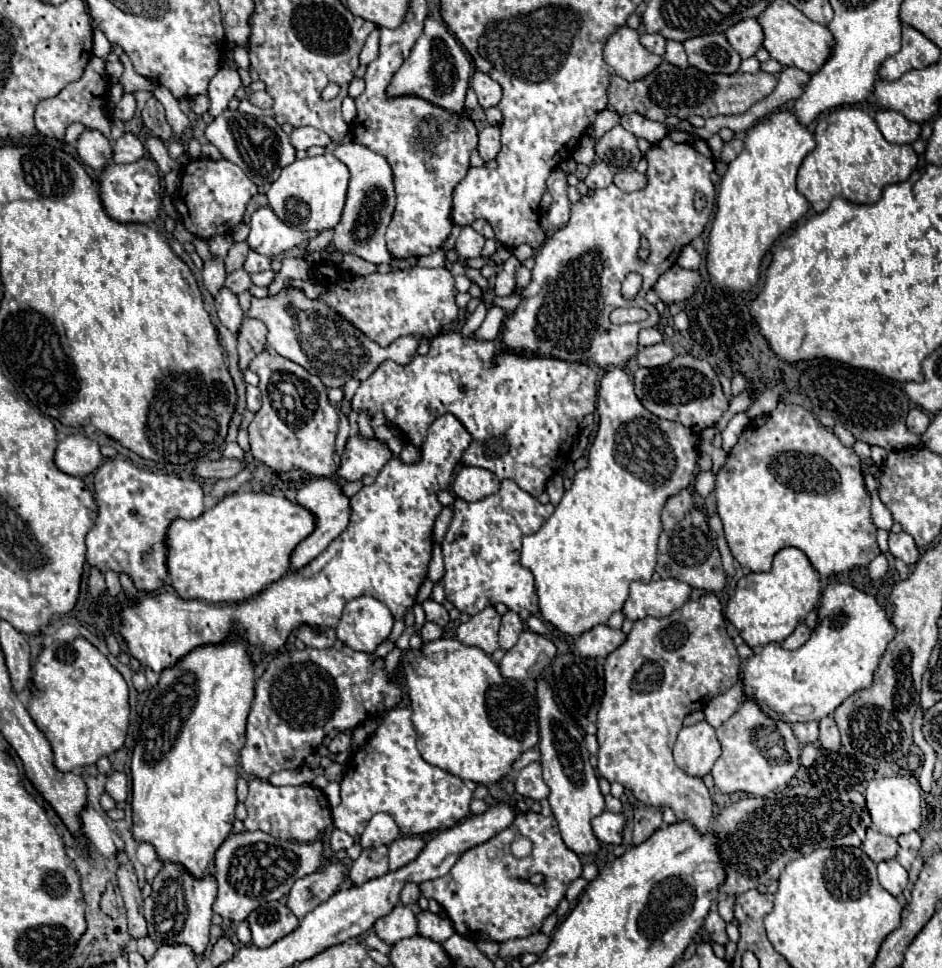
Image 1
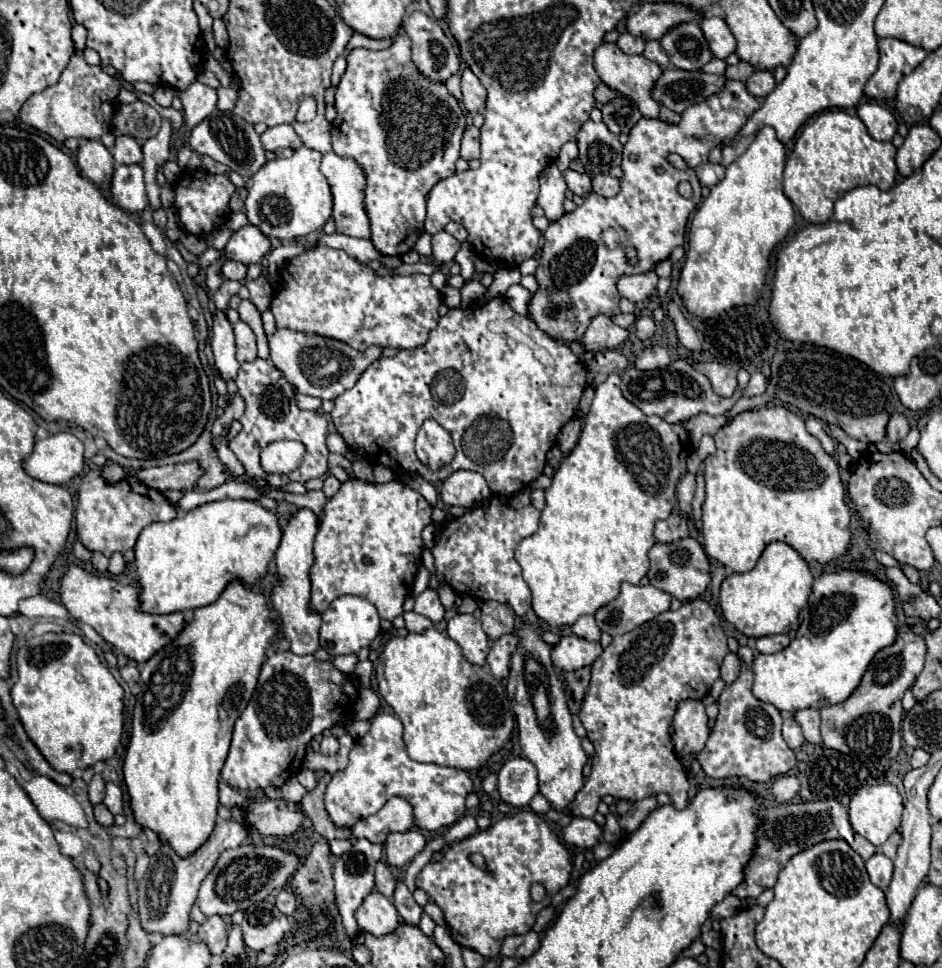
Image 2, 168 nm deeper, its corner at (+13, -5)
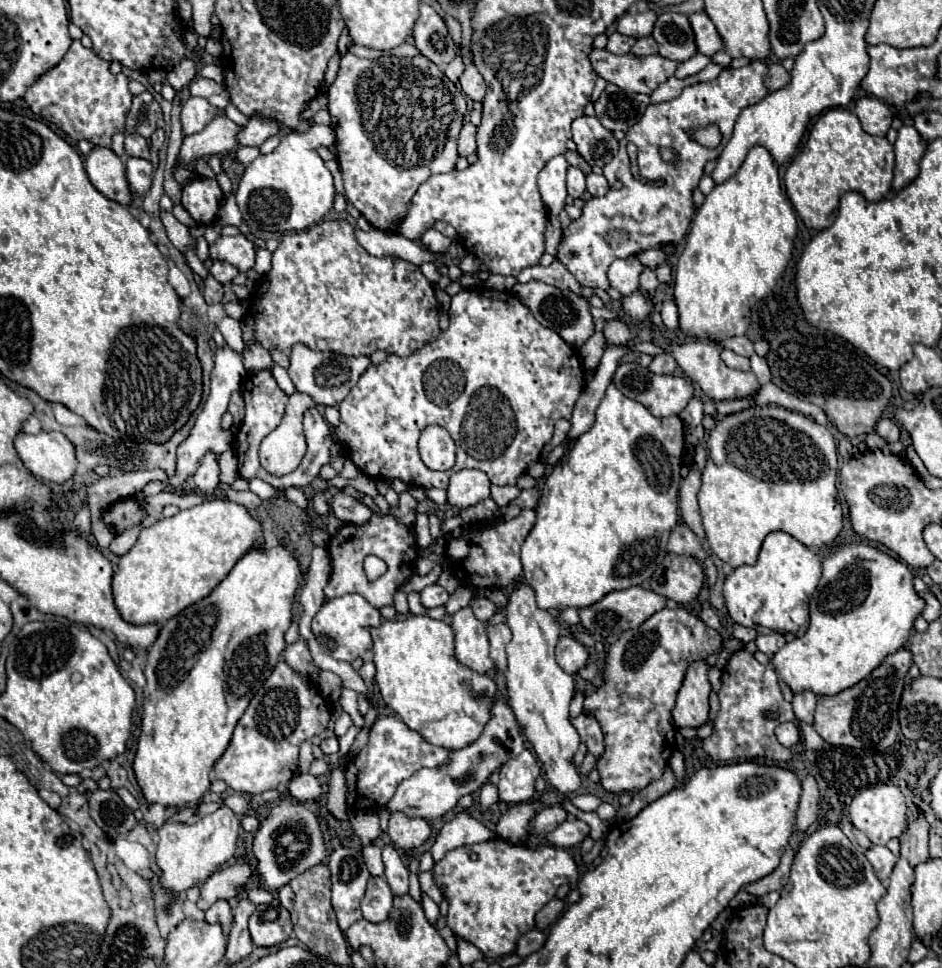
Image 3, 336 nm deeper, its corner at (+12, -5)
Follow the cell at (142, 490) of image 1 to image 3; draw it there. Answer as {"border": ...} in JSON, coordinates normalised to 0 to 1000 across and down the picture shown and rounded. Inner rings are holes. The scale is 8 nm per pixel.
{"border":[[[139,513],[139,515],[131,515],[124,518],[122,522],[118,522],[111,530],[111,538],[122,546],[122,551],[133,549],[135,544],[145,542],[150,536],[154,534],[154,528],[150,524],[150,520]]]}

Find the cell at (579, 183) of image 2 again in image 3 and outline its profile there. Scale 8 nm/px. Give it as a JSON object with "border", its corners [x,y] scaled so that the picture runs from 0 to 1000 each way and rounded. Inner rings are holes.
{"border":[[[604,173],[604,177],[602,177],[602,199],[608,206],[613,206],[621,199],[621,181],[613,173]]]}

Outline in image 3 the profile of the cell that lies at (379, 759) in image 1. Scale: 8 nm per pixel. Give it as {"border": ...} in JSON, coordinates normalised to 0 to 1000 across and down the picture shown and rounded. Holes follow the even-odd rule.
{"border":[[[400,741],[392,768],[383,774],[383,778],[368,790],[368,832],[377,836],[392,836],[394,827],[398,827],[398,836],[404,836],[421,817],[424,809],[436,803],[447,792],[464,792],[475,784],[477,776],[464,770],[453,768],[443,759],[443,755],[430,751],[424,741]]]}

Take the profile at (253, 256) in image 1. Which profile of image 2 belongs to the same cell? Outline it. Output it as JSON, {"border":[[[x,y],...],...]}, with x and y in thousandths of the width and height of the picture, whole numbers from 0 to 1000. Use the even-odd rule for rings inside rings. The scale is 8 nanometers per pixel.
{"border":[[[240,270],[236,276],[236,284],[240,288],[248,288],[248,290],[259,290],[261,280],[263,280],[263,276],[255,270]]]}

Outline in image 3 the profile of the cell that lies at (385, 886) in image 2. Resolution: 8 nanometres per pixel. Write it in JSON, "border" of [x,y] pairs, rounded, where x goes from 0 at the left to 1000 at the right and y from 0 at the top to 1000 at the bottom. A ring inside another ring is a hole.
{"border":[[[396,871],[392,873],[385,873],[383,875],[383,881],[385,881],[385,887],[387,887],[387,894],[392,898],[394,904],[400,904],[400,906],[407,906],[407,889],[404,889],[404,877]]]}

